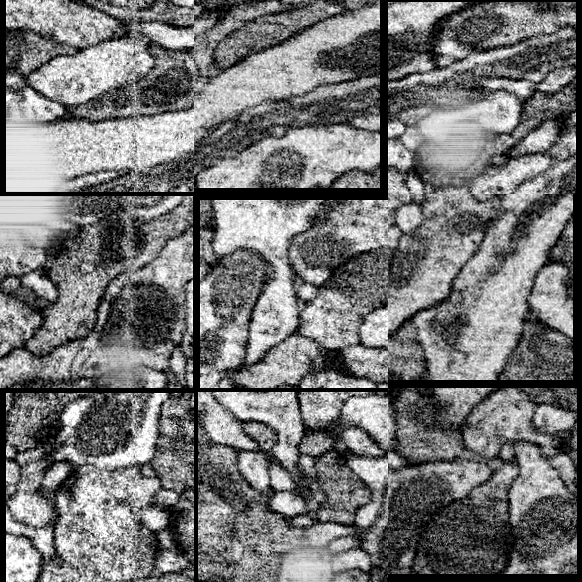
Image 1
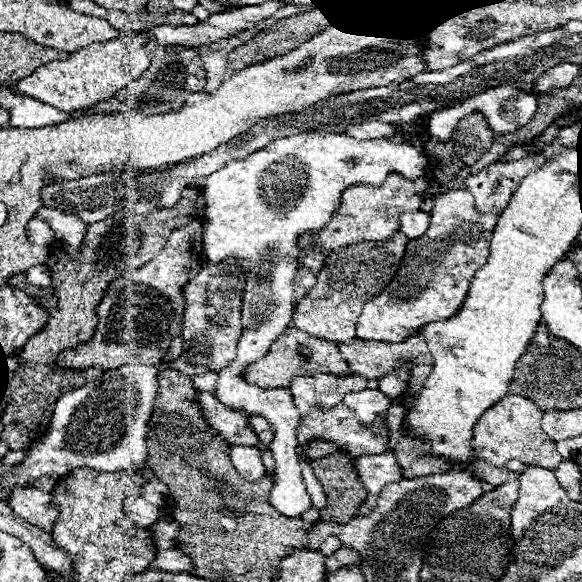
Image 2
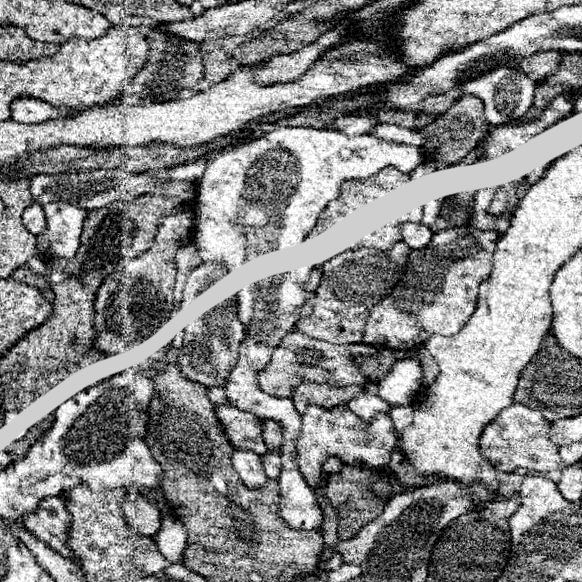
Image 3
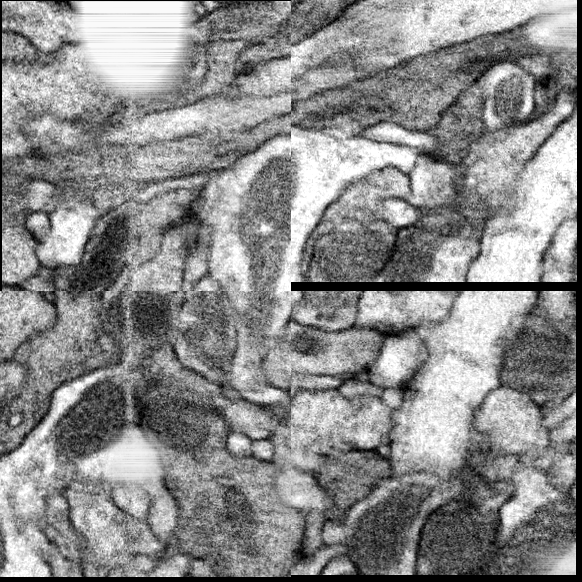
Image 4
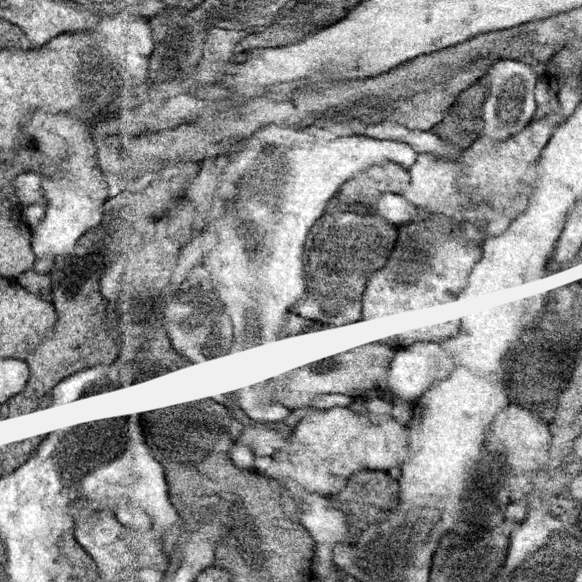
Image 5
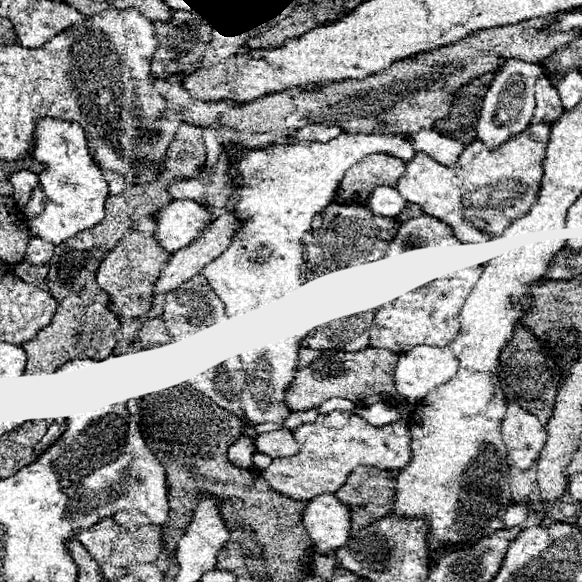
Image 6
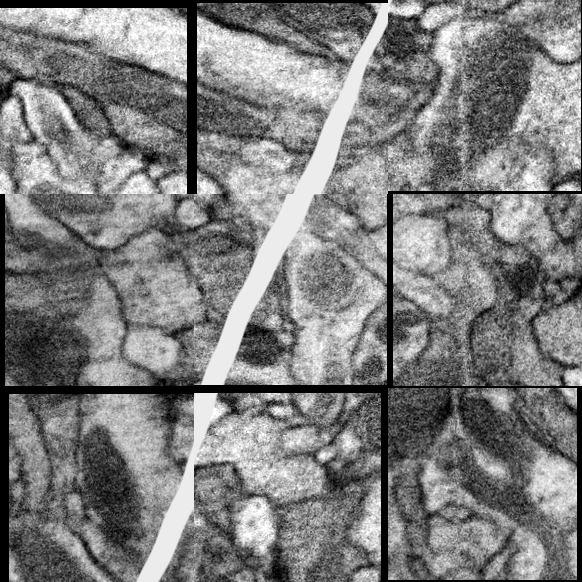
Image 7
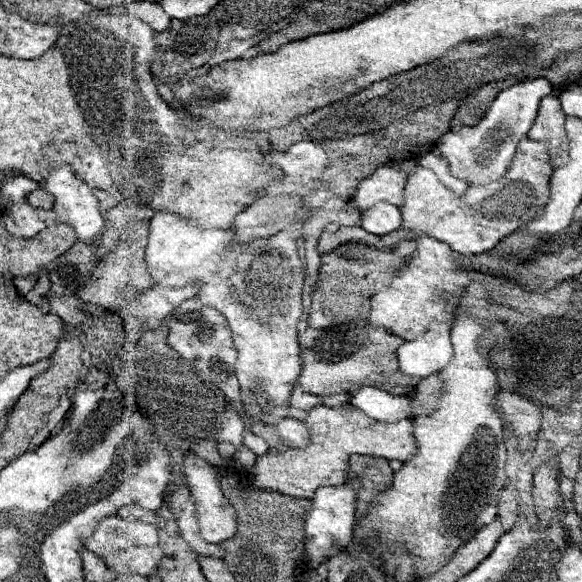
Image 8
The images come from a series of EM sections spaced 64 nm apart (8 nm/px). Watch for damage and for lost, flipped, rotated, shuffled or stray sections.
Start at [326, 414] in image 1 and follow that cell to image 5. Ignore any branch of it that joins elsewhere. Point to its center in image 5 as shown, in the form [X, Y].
[319, 402]

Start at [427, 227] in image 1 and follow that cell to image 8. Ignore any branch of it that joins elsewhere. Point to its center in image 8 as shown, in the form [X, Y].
[417, 298]

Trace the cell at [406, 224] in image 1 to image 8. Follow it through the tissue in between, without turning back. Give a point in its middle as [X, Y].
[384, 218]

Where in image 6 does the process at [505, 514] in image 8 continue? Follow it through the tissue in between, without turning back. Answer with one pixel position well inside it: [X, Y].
[518, 515]

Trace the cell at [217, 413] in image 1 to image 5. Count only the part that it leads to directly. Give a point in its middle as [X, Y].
[265, 442]

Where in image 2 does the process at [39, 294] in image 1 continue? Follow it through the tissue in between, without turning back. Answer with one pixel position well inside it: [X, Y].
[40, 276]

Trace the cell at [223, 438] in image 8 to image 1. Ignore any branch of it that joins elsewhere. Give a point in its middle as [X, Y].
[254, 466]

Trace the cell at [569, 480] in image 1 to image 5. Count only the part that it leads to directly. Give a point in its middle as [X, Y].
[580, 487]

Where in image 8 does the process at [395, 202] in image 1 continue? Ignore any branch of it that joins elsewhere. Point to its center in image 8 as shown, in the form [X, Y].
[388, 182]

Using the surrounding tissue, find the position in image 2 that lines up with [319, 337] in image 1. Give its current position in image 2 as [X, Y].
[314, 332]

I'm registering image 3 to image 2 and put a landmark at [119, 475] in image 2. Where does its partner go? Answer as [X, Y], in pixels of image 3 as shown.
[123, 483]

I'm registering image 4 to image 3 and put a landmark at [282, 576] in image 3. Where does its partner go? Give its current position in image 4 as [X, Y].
[274, 556]

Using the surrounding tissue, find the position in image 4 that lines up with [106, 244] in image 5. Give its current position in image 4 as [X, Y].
[111, 254]

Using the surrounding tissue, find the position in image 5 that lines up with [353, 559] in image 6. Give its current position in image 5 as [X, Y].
[356, 566]

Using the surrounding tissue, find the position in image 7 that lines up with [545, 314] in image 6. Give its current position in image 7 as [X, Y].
[32, 306]

